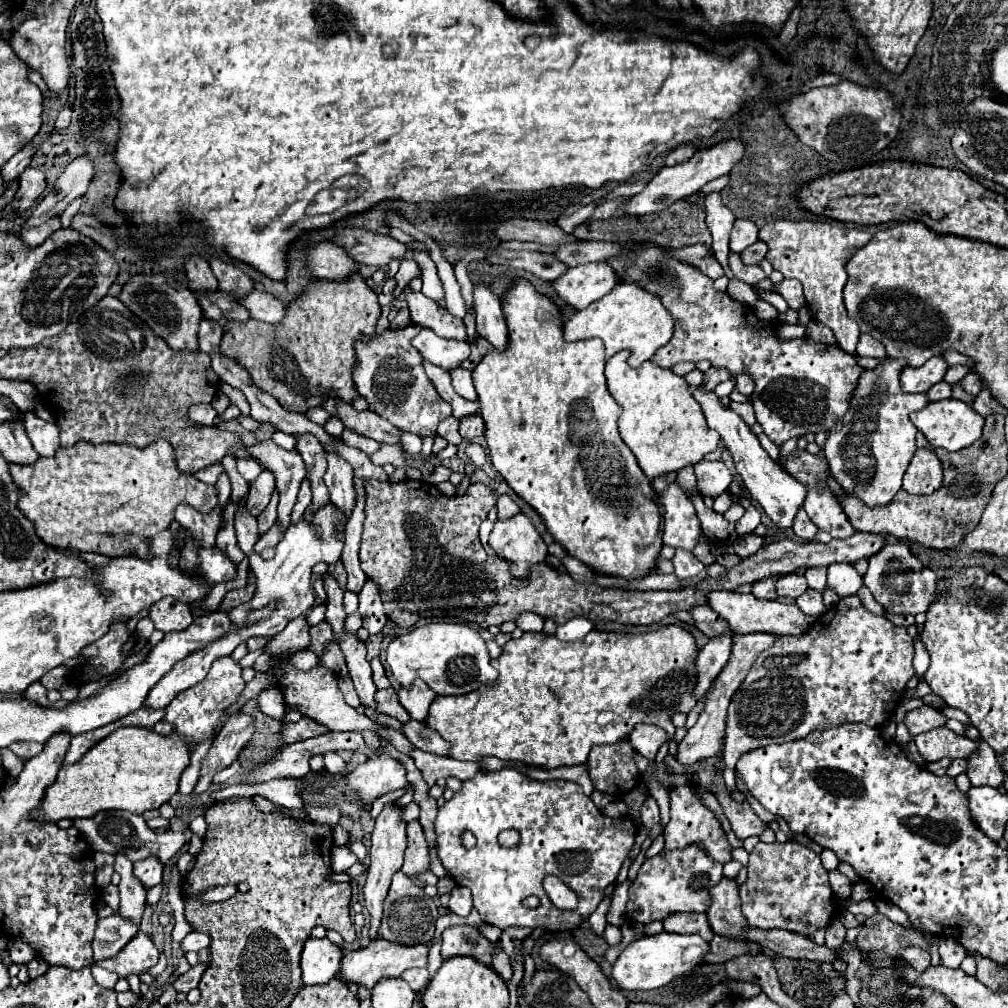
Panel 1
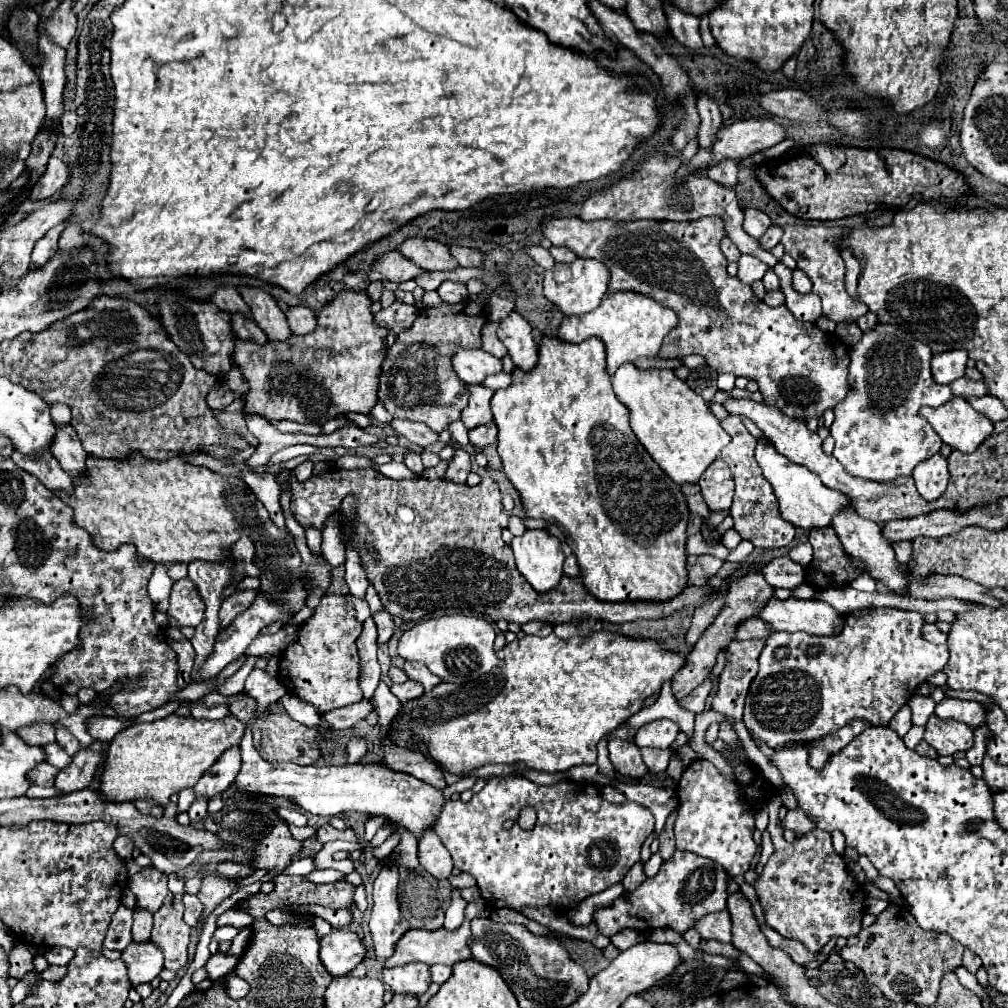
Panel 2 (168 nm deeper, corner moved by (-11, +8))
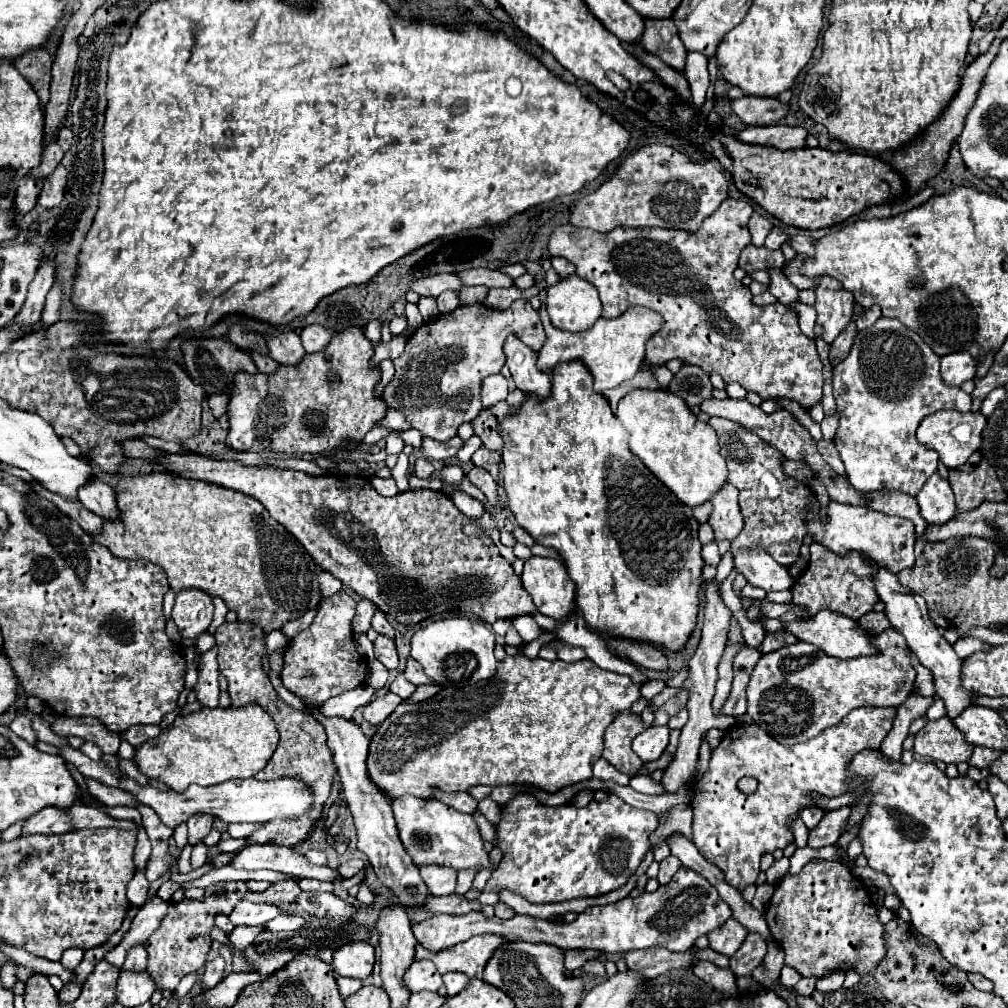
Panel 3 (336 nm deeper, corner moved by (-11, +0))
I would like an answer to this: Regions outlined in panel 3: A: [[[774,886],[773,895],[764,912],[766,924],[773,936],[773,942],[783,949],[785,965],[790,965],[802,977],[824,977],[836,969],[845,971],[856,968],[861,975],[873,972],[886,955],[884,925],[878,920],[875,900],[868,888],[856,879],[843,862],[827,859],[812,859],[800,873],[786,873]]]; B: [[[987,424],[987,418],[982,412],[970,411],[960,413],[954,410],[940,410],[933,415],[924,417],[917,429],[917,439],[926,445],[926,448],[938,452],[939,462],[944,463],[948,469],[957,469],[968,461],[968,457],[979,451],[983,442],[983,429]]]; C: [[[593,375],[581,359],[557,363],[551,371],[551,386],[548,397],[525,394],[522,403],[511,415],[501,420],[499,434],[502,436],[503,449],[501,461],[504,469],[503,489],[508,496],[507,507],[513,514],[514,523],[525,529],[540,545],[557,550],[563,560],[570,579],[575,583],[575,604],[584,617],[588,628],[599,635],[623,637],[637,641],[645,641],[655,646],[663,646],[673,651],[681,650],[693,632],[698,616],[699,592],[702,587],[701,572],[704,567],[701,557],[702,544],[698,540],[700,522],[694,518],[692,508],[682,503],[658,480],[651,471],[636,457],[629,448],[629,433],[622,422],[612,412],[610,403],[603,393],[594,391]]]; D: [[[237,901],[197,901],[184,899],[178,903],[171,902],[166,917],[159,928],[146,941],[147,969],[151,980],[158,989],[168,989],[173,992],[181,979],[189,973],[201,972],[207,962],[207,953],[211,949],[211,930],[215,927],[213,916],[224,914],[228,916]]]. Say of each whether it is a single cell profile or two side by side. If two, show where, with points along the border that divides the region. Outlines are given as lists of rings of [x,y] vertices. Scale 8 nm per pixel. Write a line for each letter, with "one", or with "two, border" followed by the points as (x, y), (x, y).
A: one
B: one
C: one
D: one

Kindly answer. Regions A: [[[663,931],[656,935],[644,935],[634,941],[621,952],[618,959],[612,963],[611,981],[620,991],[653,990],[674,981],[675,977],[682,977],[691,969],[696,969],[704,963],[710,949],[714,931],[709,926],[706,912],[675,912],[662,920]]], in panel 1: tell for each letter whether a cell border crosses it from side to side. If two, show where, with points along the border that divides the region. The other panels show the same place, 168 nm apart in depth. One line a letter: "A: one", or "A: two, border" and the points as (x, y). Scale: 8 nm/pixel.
A: two, border (663, 930), (695, 933), (709, 942)

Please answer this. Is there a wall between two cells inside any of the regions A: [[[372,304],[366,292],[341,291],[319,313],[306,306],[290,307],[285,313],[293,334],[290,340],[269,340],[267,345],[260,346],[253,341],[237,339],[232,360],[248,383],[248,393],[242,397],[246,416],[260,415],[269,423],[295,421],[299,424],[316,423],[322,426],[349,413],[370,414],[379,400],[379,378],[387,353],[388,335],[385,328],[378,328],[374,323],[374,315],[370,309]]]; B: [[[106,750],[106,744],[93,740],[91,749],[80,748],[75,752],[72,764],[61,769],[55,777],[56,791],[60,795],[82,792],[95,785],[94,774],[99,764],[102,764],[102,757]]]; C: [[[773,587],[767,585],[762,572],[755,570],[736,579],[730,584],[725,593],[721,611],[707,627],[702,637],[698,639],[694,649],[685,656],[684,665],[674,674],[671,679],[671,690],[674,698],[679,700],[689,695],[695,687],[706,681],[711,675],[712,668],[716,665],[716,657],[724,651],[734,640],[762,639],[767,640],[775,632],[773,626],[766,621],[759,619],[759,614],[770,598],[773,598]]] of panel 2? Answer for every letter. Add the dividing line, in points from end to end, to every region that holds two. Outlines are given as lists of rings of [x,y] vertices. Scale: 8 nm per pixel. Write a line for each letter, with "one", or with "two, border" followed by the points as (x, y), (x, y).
A: two, border (317, 313), (314, 330), (305, 335), (293, 335)
B: one
C: two, border (758, 617), (750, 617), (744, 620), (736, 628), (734, 633), (735, 639)

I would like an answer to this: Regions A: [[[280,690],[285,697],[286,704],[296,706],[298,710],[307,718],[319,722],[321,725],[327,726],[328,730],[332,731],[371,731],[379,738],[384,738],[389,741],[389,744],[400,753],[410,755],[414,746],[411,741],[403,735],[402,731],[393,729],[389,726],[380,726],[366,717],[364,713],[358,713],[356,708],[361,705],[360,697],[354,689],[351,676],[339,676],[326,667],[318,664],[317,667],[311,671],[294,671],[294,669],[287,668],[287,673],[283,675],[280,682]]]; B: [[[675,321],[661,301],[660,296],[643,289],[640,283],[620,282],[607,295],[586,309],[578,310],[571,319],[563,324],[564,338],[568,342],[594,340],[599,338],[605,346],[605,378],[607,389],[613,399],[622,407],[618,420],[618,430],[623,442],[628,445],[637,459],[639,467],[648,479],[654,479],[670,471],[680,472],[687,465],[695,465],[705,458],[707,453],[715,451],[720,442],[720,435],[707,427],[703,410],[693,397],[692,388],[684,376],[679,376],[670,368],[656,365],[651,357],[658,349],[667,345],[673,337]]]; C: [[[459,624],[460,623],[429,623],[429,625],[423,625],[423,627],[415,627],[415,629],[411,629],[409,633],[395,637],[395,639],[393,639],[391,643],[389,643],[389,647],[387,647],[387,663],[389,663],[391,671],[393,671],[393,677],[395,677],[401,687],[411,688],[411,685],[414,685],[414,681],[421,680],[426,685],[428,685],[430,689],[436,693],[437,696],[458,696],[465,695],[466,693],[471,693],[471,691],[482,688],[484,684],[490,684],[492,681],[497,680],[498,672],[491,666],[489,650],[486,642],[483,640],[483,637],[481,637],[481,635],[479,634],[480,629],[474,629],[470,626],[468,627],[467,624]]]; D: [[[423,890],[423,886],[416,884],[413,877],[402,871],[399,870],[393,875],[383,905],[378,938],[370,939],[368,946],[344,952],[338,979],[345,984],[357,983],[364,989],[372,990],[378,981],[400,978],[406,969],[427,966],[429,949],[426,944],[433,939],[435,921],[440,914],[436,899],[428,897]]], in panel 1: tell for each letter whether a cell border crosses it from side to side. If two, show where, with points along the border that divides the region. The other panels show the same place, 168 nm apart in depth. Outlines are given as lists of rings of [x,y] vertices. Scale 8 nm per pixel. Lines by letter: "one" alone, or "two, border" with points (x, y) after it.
A: two, border (338, 677), (338, 689), (344, 700), (355, 708)
B: two, border (606, 360), (622, 349), (629, 351), (627, 361), (632, 366), (650, 360)
C: one
D: two, border (378, 938), (408, 945), (425, 944)

